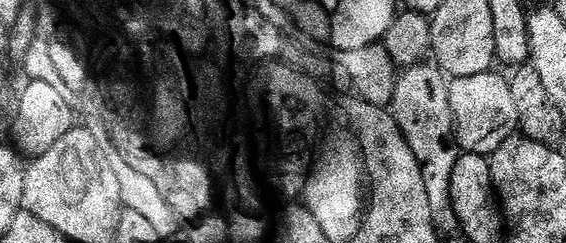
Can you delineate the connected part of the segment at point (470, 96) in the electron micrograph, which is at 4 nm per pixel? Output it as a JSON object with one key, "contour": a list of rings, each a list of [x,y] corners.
{"contour":[[[492,70],[472,76],[456,76],[450,81],[449,106],[453,131],[463,152],[490,157],[510,136],[516,135],[519,119],[511,86],[508,77],[498,76],[497,72]]]}

